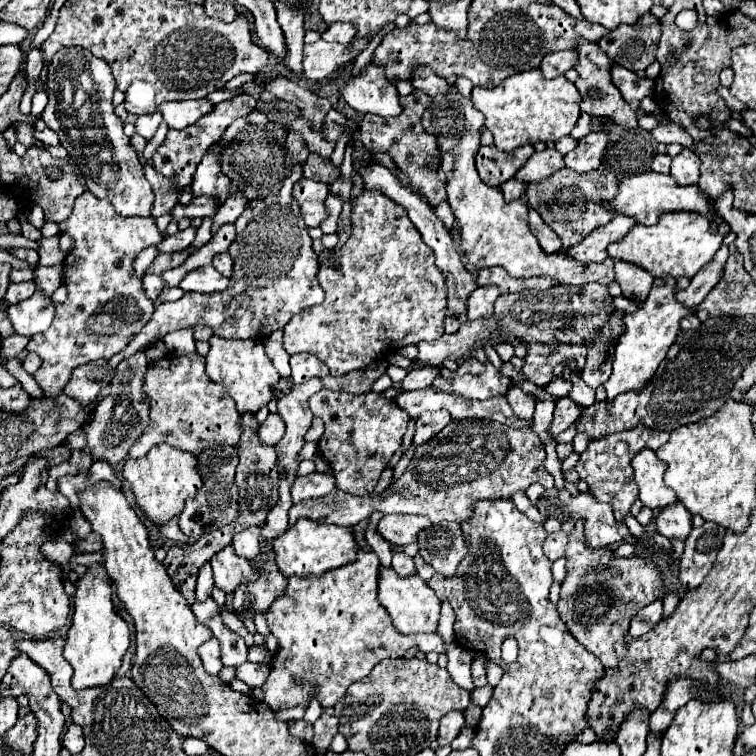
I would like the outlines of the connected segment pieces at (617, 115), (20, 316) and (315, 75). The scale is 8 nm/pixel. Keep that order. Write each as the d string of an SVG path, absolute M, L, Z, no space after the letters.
M580 42L576 52L580 54L580 60L578 60L578 82L576 82L576 88L580 90L582 94L582 110L590 116L606 116L606 118L612 118L616 124L622 124L626 128L636 128L638 126L638 118L636 118L636 112L630 108L630 104L622 98L620 90L612 86L610 82L610 58L598 48L596 42Z
M36 290L30 298L12 304L8 308L8 320L14 326L16 334L34 336L50 326L54 318L54 304L40 290Z
M318 40L316 44L304 44L304 76L308 80L322 80L344 62L356 58L366 46L368 40L354 40L348 46L330 44L324 40Z

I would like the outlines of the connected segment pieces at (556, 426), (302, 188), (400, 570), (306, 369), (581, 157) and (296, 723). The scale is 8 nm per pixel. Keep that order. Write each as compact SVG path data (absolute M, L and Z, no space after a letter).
M570 396L558 398L556 400L556 414L554 414L554 420L550 424L552 436L556 438L560 432L564 432L580 416L580 410L582 410L580 404L576 404Z
M302 178L300 182L294 184L292 196L298 200L300 214L302 214L302 218L304 218L308 228L320 226L320 222L326 218L324 200L326 200L328 192L330 192L328 184L308 180L308 178Z
M394 554L392 568L394 568L394 570L396 570L396 574L398 574L398 576L402 576L402 578L416 574L416 568L414 568L412 558L408 558L408 556L404 556L404 554Z
M296 354L290 356L290 366L292 366L292 382L294 384L302 384L312 376L324 378L328 374L328 366L322 364L322 360L318 360L312 354Z
M606 130L590 132L588 136L584 136L578 142L578 146L570 154L564 156L566 166L576 172L596 170L602 164L602 158L606 154L606 146L608 146L608 132Z
M290 720L288 726L290 726L290 732L292 732L294 736L298 736L298 738L306 738L308 742L312 740L312 726L306 724L304 720Z

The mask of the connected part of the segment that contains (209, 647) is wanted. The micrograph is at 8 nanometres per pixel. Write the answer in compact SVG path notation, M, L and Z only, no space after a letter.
M212 638L208 642L204 642L198 650L202 662L204 662L204 668L208 674L212 676L218 676L220 670L222 670L222 662L220 662L220 652L218 652L218 640Z

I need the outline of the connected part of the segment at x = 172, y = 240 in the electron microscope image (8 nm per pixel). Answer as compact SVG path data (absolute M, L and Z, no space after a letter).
M194 226L186 228L186 230L178 230L176 234L172 236L166 236L160 244L158 244L158 250L160 252L178 252L178 250L184 250L186 246L190 246L196 238L196 230Z

